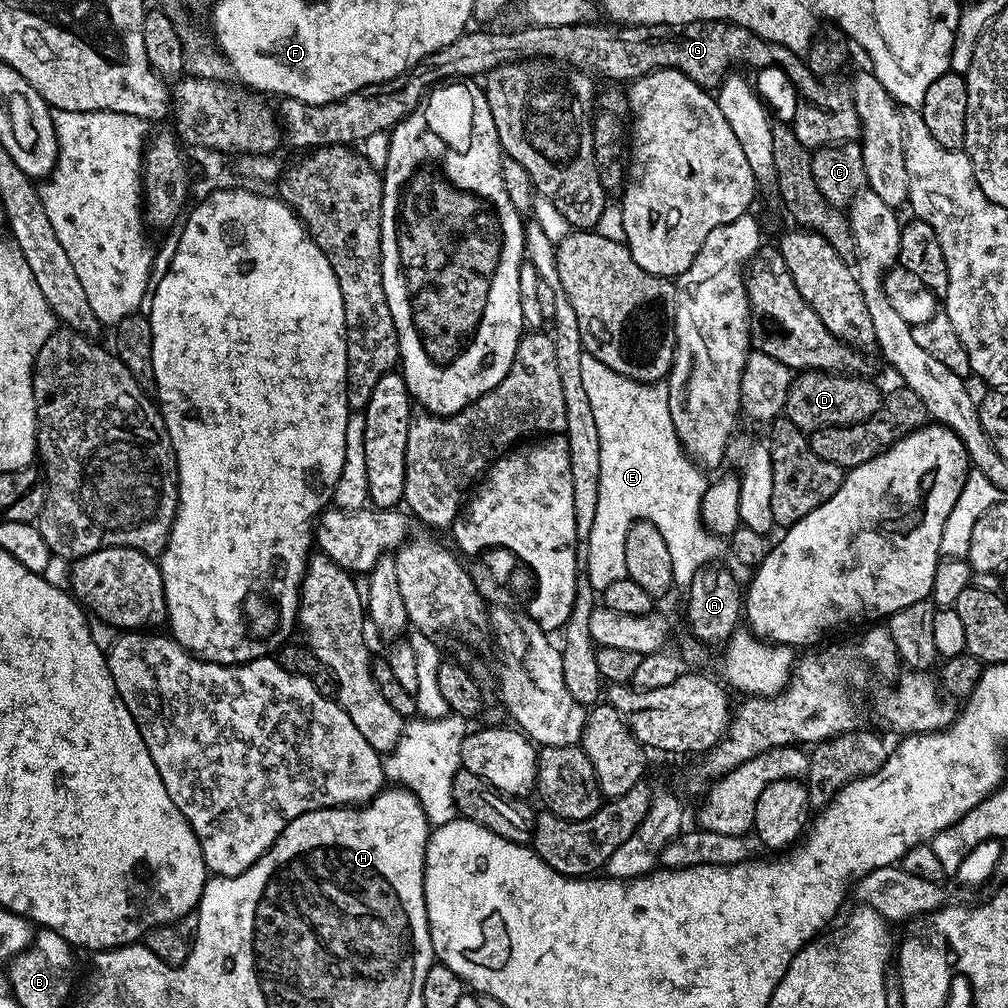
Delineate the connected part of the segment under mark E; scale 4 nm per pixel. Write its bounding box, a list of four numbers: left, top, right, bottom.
[583,355,718,590]

